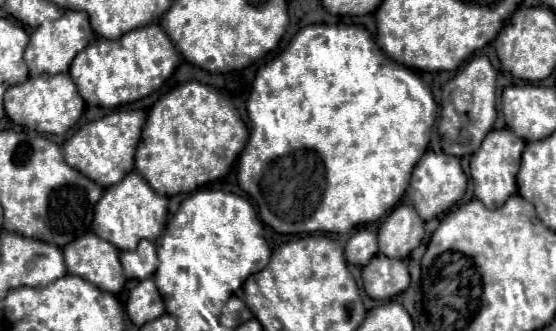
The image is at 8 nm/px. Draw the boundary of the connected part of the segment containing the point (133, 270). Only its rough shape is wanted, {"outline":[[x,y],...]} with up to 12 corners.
{"outline":[[149,240],[121,252],[125,276],[151,278],[159,264]]}

